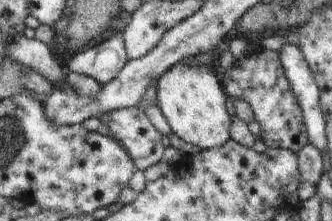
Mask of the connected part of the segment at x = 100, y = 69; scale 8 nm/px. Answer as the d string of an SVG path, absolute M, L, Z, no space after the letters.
M117 32L99 45L76 53L68 61L68 67L73 73L92 77L98 84L104 84L116 79L127 61L123 33Z

